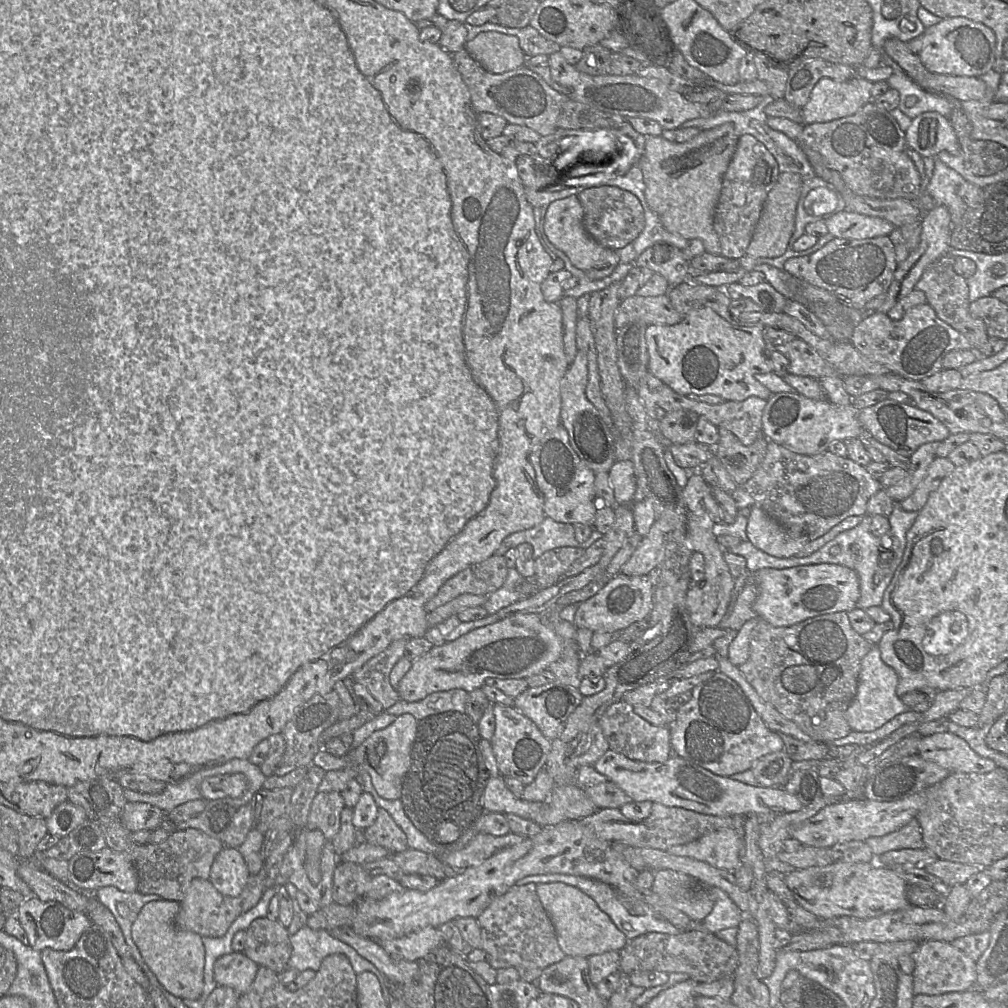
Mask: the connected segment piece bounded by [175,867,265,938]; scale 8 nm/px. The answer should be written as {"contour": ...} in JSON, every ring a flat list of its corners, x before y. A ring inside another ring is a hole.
{"contour":[[265,869,247,879,242,892,236,897,222,895,209,879,194,878,180,902,180,910,175,918,176,925,187,931,199,934,202,937,222,937,233,921,254,907,265,891]]}

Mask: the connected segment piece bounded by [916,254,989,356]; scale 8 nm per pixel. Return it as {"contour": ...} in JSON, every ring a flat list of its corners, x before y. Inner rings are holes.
{"contour":[[946,254,937,259,924,271,916,289,925,293,927,303,933,307,939,319,962,333,971,343,972,350,980,356,980,351,988,343,989,337,984,321,969,312,969,287,966,279,953,269,955,258]]}

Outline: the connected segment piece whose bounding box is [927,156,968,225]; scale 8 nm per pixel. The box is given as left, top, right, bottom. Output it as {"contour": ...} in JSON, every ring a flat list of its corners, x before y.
{"contour":[[937,156,933,176,928,184,927,193,934,199,935,206,945,206,951,217,952,225,959,224,968,206,959,197,958,187,966,180,955,170,944,164]]}

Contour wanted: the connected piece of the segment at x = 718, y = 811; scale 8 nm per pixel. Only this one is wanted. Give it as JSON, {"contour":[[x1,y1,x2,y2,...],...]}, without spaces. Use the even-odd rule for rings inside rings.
{"contour":[[611,749,595,763,597,772,616,784,634,802,651,801,665,806,681,807,698,813,730,816,753,813,760,819,771,819,775,815,797,812,804,807,793,795,782,787,755,787,721,777,678,756,671,756,663,763,647,763,628,759]]}

